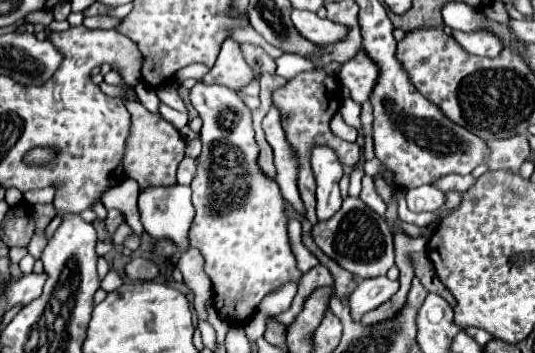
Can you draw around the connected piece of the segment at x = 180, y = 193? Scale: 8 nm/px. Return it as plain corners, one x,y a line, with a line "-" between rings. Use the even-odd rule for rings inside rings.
157,186
143,190
139,194
139,214
147,234
157,240
171,240
177,246
177,252
169,256
175,264
187,250
189,250
189,228
193,222
193,204
191,204
191,188
189,186

